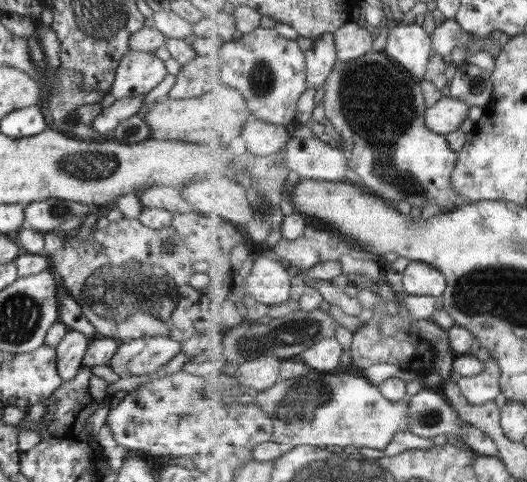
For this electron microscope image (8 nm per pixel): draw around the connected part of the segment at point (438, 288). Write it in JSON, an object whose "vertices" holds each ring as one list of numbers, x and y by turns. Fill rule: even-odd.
{"vertices":[[414,260,404,274,404,287,409,295,442,295,449,289,449,277,427,261]]}

